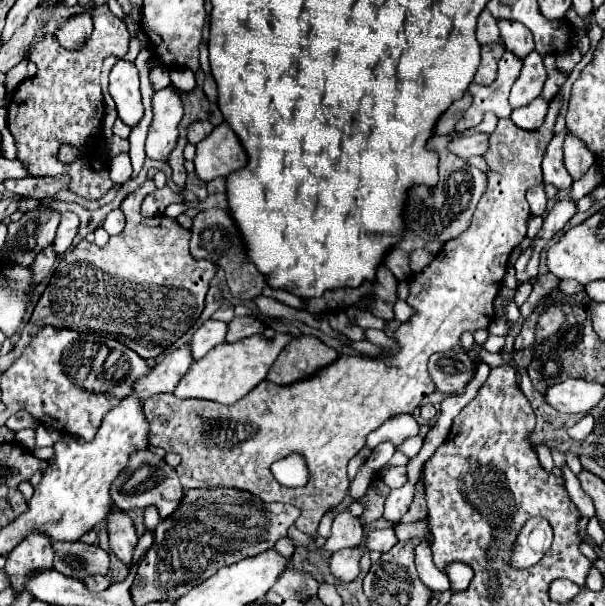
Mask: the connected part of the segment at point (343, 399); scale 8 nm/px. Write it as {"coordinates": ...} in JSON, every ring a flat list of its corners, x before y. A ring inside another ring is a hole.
{"coordinates":[[555,97,551,101,545,123,537,131,523,131,523,129,517,129,511,123,511,119,499,119,497,129,491,133,491,139,489,139,489,151,483,155,491,167,487,175,489,185,477,205,471,227,463,231,459,237,447,241,441,253,433,259,433,263,413,277,407,303,417,309,417,315,411,317,407,323,403,323,395,331,395,339,401,345,401,349,395,355,391,355,391,359,367,359,359,355,341,355,335,363,331,363,327,369,321,369,317,375,297,381,287,387,275,385,271,381,261,381,247,397,243,397,235,405,219,405,215,401,203,401,203,399,181,401,173,393,159,393,159,395,149,397,143,403,143,413,149,421,149,443,169,453,181,455,181,463,175,467,175,471,185,489,231,487,239,491,249,491,255,497,263,499,265,503,269,499,291,503,299,507,301,511,299,519,295,521,295,527,307,535,317,533,317,525,321,517,329,509,335,509,345,499,347,487,349,487,347,463,365,447,367,435,393,415,413,413,413,409,421,403,421,399,435,391,435,385,427,371,429,357,437,351,449,351,457,347,461,333,465,331,475,333,479,329,485,329,495,317,493,301,499,295,501,281,507,271,509,253,525,239,527,221,531,217,529,205,525,201,525,191,533,185,543,183,541,161,553,137,553,125,555,125,555,117,559,109,561,109,561,101,559,97],[441,325,443,325,445,345,441,345],[293,453,305,457,305,463,309,469,309,481,301,489,279,485,269,469,271,463,283,457,289,457],[329,477,337,477,337,483,327,483]]}

